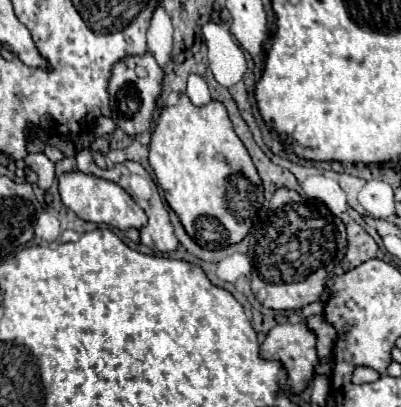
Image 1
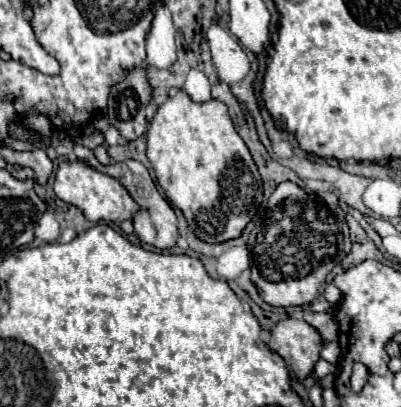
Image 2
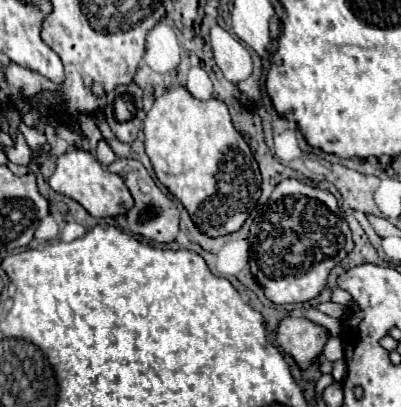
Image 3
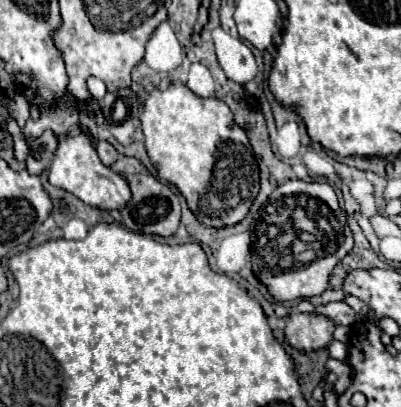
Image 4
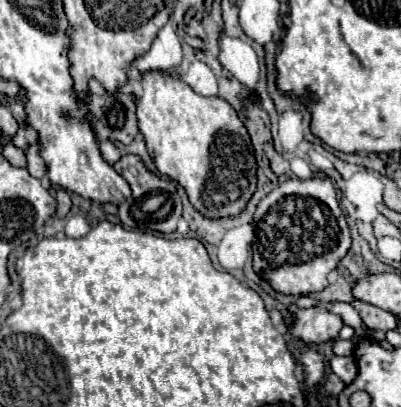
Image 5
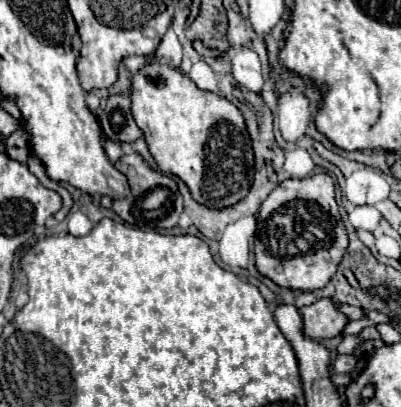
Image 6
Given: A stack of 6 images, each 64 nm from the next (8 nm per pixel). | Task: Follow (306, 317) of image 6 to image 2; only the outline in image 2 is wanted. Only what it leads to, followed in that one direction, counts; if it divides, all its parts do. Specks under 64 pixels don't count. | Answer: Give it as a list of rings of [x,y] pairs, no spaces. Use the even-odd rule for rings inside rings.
[[[286,318],[272,328],[268,348],[280,354],[296,380],[302,382],[312,374],[316,360],[320,360],[322,338],[304,320]]]

